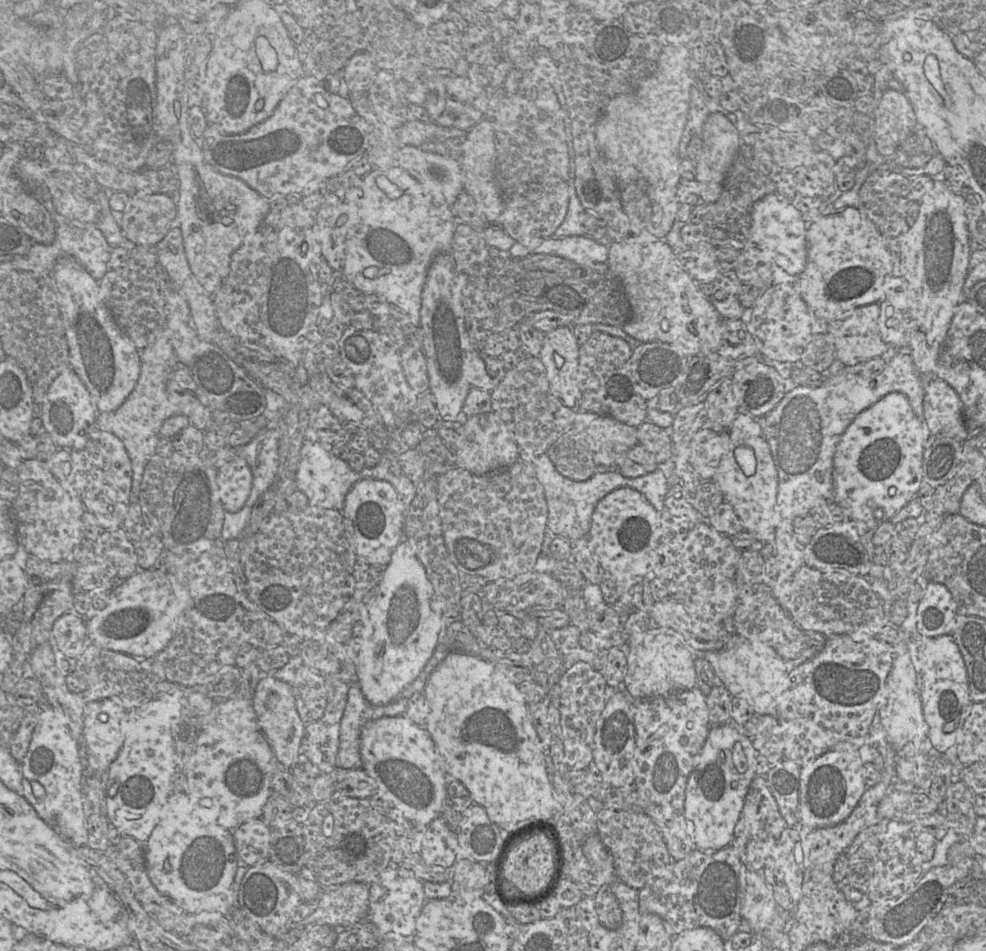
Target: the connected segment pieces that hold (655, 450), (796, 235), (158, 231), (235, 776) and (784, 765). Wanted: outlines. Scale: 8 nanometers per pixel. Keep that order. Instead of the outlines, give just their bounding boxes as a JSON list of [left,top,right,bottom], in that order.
[[638,420,673,464],[751,192,807,277],[118,192,177,246],[144,698,274,917],[765,759,801,826]]

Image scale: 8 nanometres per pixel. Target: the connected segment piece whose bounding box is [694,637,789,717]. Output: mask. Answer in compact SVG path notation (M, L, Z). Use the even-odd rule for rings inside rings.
M736 638L729 646L719 651L694 652L702 655L712 666L721 683L733 697L745 699L756 716L773 715L777 717L778 701L788 688L788 662L781 658L773 648L763 643L751 643Z

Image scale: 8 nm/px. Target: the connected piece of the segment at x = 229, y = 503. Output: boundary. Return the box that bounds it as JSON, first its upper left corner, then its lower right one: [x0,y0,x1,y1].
[216,456,252,511]

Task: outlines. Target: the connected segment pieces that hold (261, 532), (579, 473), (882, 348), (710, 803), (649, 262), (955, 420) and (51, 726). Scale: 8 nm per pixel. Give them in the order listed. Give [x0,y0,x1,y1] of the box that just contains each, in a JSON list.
[[52,505,387,773],[547,426,608,481],[827,302,890,366],[683,724,756,852],[607,231,723,356],[923,375,969,442],[20,707,87,846]]

